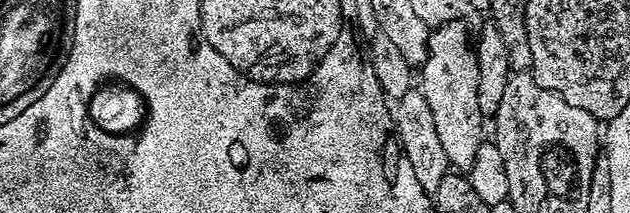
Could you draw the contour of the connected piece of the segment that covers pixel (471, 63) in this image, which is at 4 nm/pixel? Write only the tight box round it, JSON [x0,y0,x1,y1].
[421,20,485,171]

